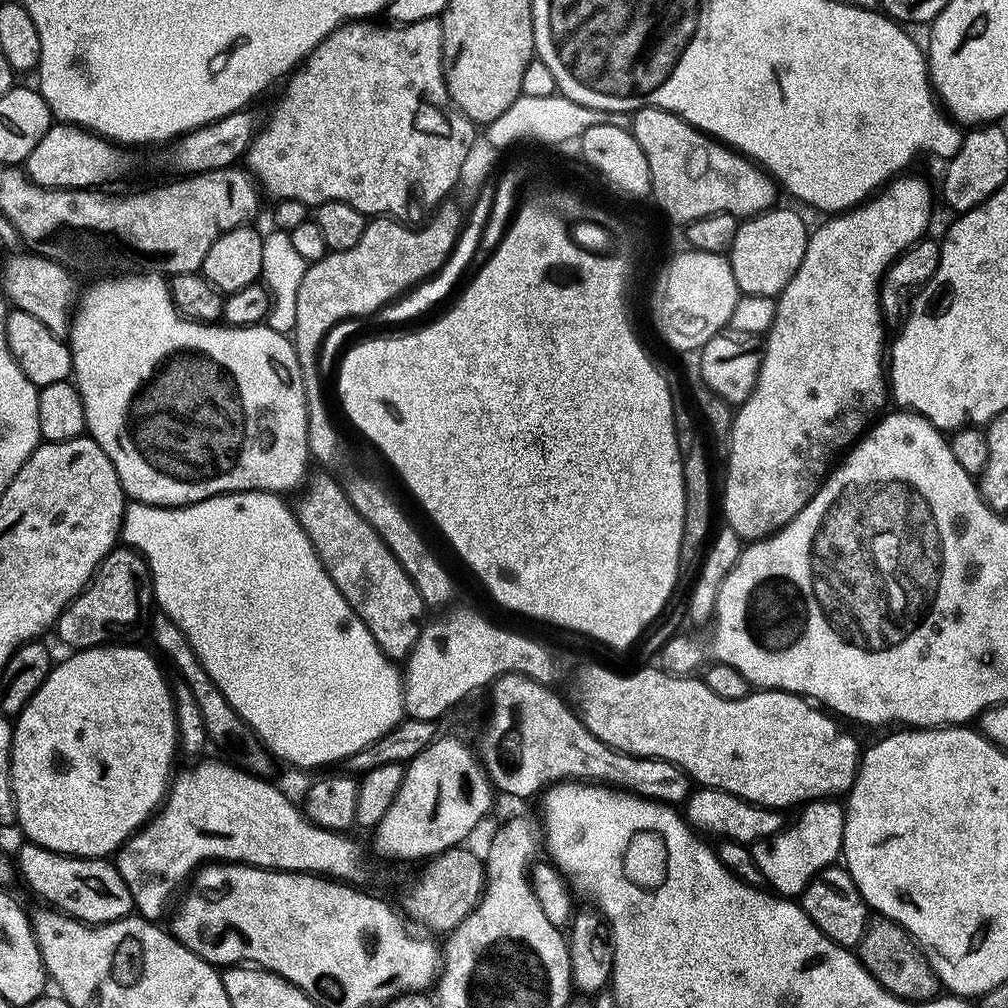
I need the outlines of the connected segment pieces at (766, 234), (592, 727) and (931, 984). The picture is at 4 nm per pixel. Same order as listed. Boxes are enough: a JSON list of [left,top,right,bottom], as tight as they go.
[[730,206,810,298],[578,671,862,810],[858,918,941,1006]]

